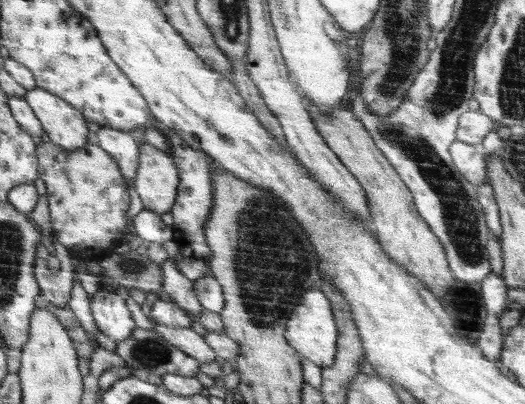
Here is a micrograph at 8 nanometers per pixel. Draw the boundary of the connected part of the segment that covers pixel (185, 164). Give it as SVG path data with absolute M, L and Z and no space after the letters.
M150 114L148 126L152 126L160 131L160 134L168 140L171 147L172 159L179 170L179 194L176 197L173 208L169 211L173 216L173 241L178 244L181 258L210 260L213 250L208 246L207 238L204 236L204 224L209 220L209 214L213 210L213 178L211 156L205 154L203 150L189 146L176 132L164 127L156 117Z

